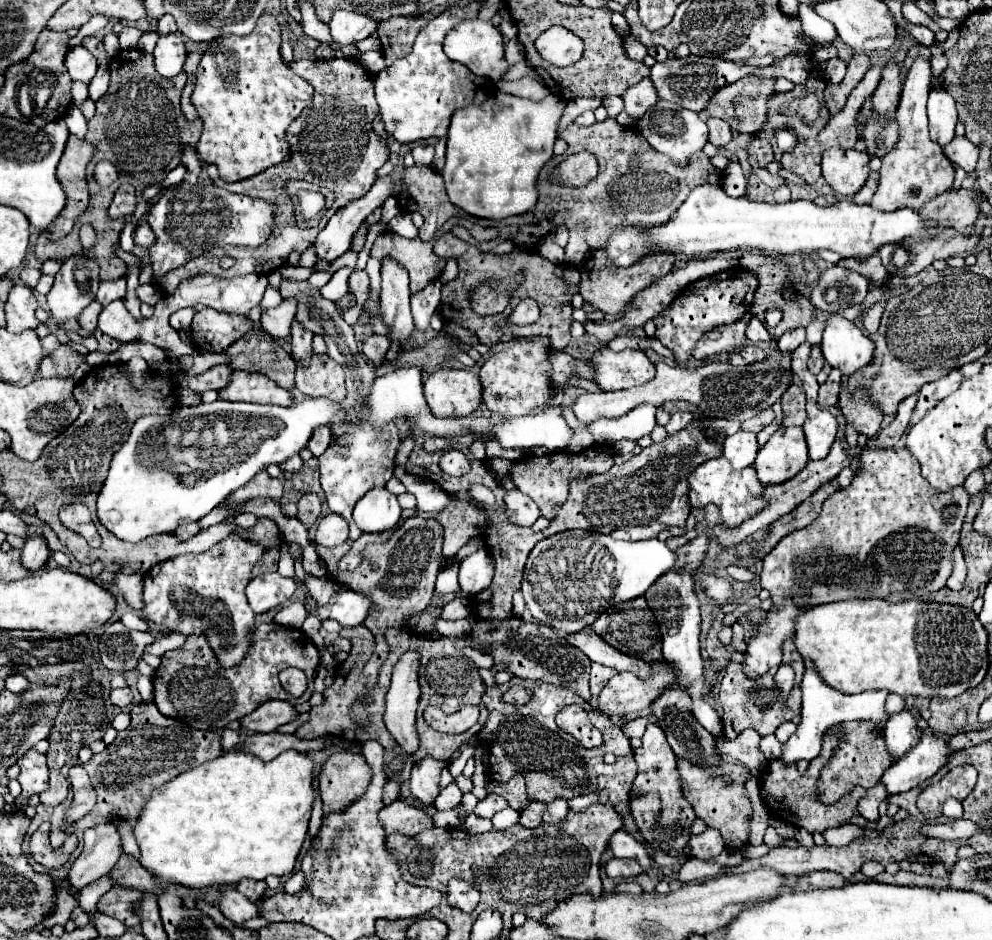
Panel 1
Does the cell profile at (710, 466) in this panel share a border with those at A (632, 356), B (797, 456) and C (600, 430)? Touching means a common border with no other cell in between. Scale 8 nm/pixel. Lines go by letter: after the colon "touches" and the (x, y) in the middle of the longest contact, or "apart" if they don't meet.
A: apart
B: touches (756, 476)
C: apart

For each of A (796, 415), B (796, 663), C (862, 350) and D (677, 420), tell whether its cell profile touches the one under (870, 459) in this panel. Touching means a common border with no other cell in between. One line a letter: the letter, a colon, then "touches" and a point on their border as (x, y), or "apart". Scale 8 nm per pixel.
A: apart
B: touches (757, 677)
C: apart
D: apart

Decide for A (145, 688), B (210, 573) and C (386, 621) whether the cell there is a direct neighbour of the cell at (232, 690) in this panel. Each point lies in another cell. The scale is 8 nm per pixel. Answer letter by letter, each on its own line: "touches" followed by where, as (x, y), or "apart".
A: touches (153, 689)
B: touches (214, 652)
C: apart

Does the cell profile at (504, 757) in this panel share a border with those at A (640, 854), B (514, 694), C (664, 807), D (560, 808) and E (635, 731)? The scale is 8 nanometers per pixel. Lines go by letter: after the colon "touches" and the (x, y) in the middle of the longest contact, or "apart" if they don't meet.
A: touches (635, 838)
B: touches (528, 700)
C: touches (629, 805)
D: touches (557, 799)
E: touches (623, 733)

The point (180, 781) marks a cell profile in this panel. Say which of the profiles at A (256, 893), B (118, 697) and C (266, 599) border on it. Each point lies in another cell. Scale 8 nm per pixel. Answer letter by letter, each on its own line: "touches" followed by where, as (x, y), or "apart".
A: touches (249, 878)
B: apart
C: apart

